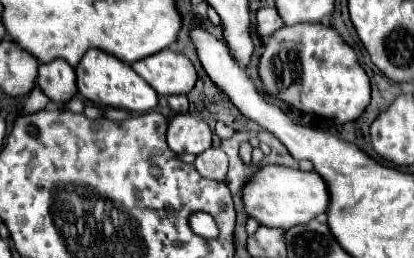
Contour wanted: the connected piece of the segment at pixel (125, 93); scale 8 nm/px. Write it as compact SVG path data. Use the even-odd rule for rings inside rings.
M101 50L85 52L75 72L77 72L79 94L89 102L93 102L95 106L103 106L103 108L109 106L137 114L149 112L157 106L157 92L153 92L153 88L149 88L149 84L145 84L145 80L141 80L141 76L137 76L137 72L133 72L129 64L117 60L115 56L109 56L107 52Z

